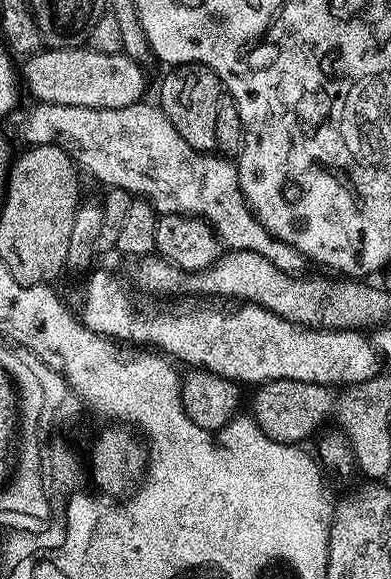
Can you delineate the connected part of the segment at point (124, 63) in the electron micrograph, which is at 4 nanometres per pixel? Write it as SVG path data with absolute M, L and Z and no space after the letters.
M88 46L77 48L47 48L40 50L24 61L21 78L24 87L40 104L57 106L85 106L86 108L124 108L140 103L147 88L147 76L138 59L123 55L122 51L105 54L92 50Z

